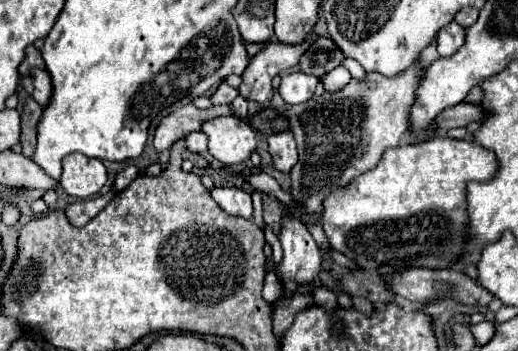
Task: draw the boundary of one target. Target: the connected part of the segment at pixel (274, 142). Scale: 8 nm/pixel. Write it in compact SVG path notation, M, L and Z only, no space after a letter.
M289 131L277 133L277 135L271 135L267 143L269 143L269 155L273 159L273 167L277 171L289 173L297 163L297 145L293 135Z

